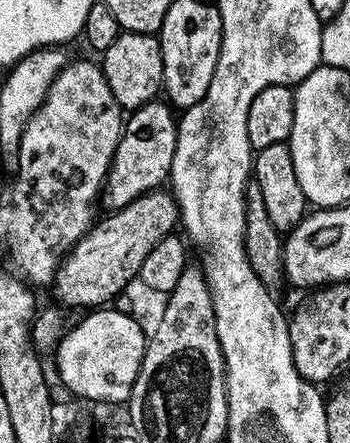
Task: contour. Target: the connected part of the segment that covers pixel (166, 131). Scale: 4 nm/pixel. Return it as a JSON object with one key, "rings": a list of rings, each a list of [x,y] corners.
{"rings":[[[160,98],[143,104],[125,119],[118,150],[114,150],[112,165],[108,167],[108,176],[104,179],[102,204],[104,200],[105,209],[124,208],[147,192],[157,191],[163,185],[160,183],[171,177],[178,138],[177,123],[178,116],[172,105]]]}

